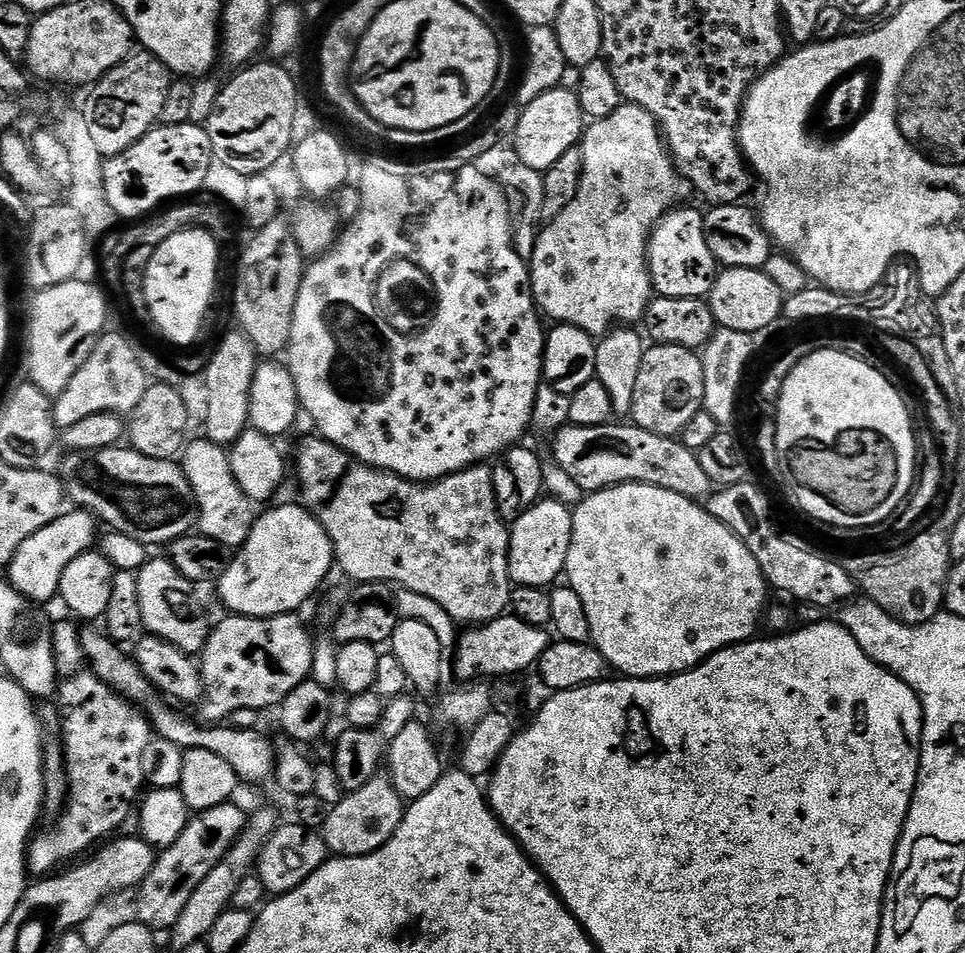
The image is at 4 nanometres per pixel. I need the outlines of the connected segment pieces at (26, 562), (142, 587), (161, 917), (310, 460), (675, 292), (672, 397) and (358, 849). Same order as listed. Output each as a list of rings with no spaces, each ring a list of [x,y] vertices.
[[[83,510],[61,512],[58,518],[54,518],[54,522],[50,522],[50,526],[42,526],[38,534],[30,534],[30,538],[26,538],[22,546],[18,546],[14,558],[6,569],[11,587],[37,606],[44,606],[47,600],[55,601],[66,566],[70,566],[74,558],[93,551],[98,540],[96,528],[98,529],[98,521],[90,512]]]
[[[167,558],[149,559],[148,563],[142,565],[140,571],[136,573],[136,581],[138,582],[138,606],[142,606],[143,631],[149,636],[157,636],[165,640],[170,646],[176,646],[183,652],[189,654],[203,652],[208,641],[210,623],[208,624],[203,610],[200,609],[200,600],[196,597],[197,585],[190,583],[184,576],[180,576],[172,561]]]
[[[235,803],[219,804],[205,812],[197,812],[189,819],[186,830],[178,834],[178,842],[174,846],[163,849],[157,855],[150,874],[146,874],[139,888],[135,889],[138,902],[138,921],[150,929],[171,930],[174,922],[178,922],[178,914],[186,907],[190,894],[218,862],[230,850],[230,846],[244,829],[246,812],[235,808]]]
[[[316,434],[311,435],[306,437],[296,448],[296,480],[300,483],[301,496],[299,499],[302,501],[303,507],[307,508],[314,519],[326,530],[326,534],[332,543],[332,555],[335,563],[352,579],[352,582],[356,584],[385,583],[389,586],[399,586],[405,592],[422,594],[426,598],[438,602],[438,606],[442,606],[442,610],[446,610],[446,614],[450,614],[450,618],[460,626],[488,624],[491,620],[497,620],[498,617],[509,611],[514,587],[508,573],[508,534],[510,528],[505,521],[501,520],[500,512],[496,508],[492,486],[492,468],[487,463],[475,465],[431,482],[404,480],[401,476],[395,476],[392,472],[383,472],[382,469],[361,464],[350,453],[334,446],[329,440],[325,440]]]
[[[676,206],[664,213],[648,240],[648,273],[652,275],[653,289],[661,296],[703,300],[712,291],[718,265],[710,246],[706,246],[701,209]]]
[[[669,344],[645,347],[642,370],[634,385],[631,423],[659,436],[679,437],[684,427],[704,407],[704,361],[693,349]]]
[[[378,774],[362,790],[354,790],[331,805],[325,815],[322,835],[329,853],[336,856],[365,856],[378,850],[391,838],[404,817],[405,801],[394,790],[391,780]]]

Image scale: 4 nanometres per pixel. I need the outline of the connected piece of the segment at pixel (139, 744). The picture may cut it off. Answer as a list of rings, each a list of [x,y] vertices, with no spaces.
[[[81,670],[67,677],[59,685],[59,696],[58,733],[63,741],[68,800],[53,832],[37,831],[28,845],[26,863],[29,873],[36,878],[47,877],[61,866],[83,857],[87,848],[95,849],[122,826],[141,795],[138,773],[142,754],[154,739],[151,723],[91,670]]]

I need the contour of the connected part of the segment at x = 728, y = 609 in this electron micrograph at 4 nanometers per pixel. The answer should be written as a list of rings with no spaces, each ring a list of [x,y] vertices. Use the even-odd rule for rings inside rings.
[[[616,484],[612,488],[604,488],[600,492],[589,492],[583,497],[572,513],[572,541],[566,569],[566,580],[576,591],[586,608],[586,622],[590,622],[591,643],[602,654],[605,665],[609,669],[617,668],[624,678],[646,680],[658,676],[675,676],[677,672],[686,672],[697,664],[707,660],[718,650],[731,648],[733,644],[742,644],[745,640],[757,635],[756,627],[762,624],[762,613],[765,611],[764,592],[766,581],[758,566],[756,556],[746,550],[744,543],[738,539],[722,522],[718,522],[697,501],[688,500],[682,494],[674,494],[670,490],[662,490],[649,484]],[[684,564],[704,564],[704,576],[708,579],[708,593],[704,596],[704,620],[696,616],[696,588],[692,584],[684,584]]]

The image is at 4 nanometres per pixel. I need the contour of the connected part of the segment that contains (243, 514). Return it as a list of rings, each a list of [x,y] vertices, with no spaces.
[[[205,438],[189,439],[182,453],[184,477],[190,482],[192,499],[196,501],[198,532],[206,538],[214,538],[230,550],[238,550],[250,538],[254,523],[254,505],[242,494],[234,470],[230,470],[229,449],[216,445]]]

